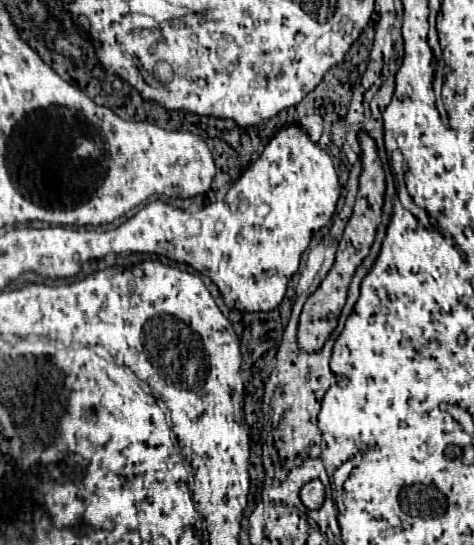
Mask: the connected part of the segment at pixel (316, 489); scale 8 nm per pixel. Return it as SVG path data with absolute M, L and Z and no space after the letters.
M318 479L308 481L300 489L300 499L308 509L318 509L324 503L324 485Z

